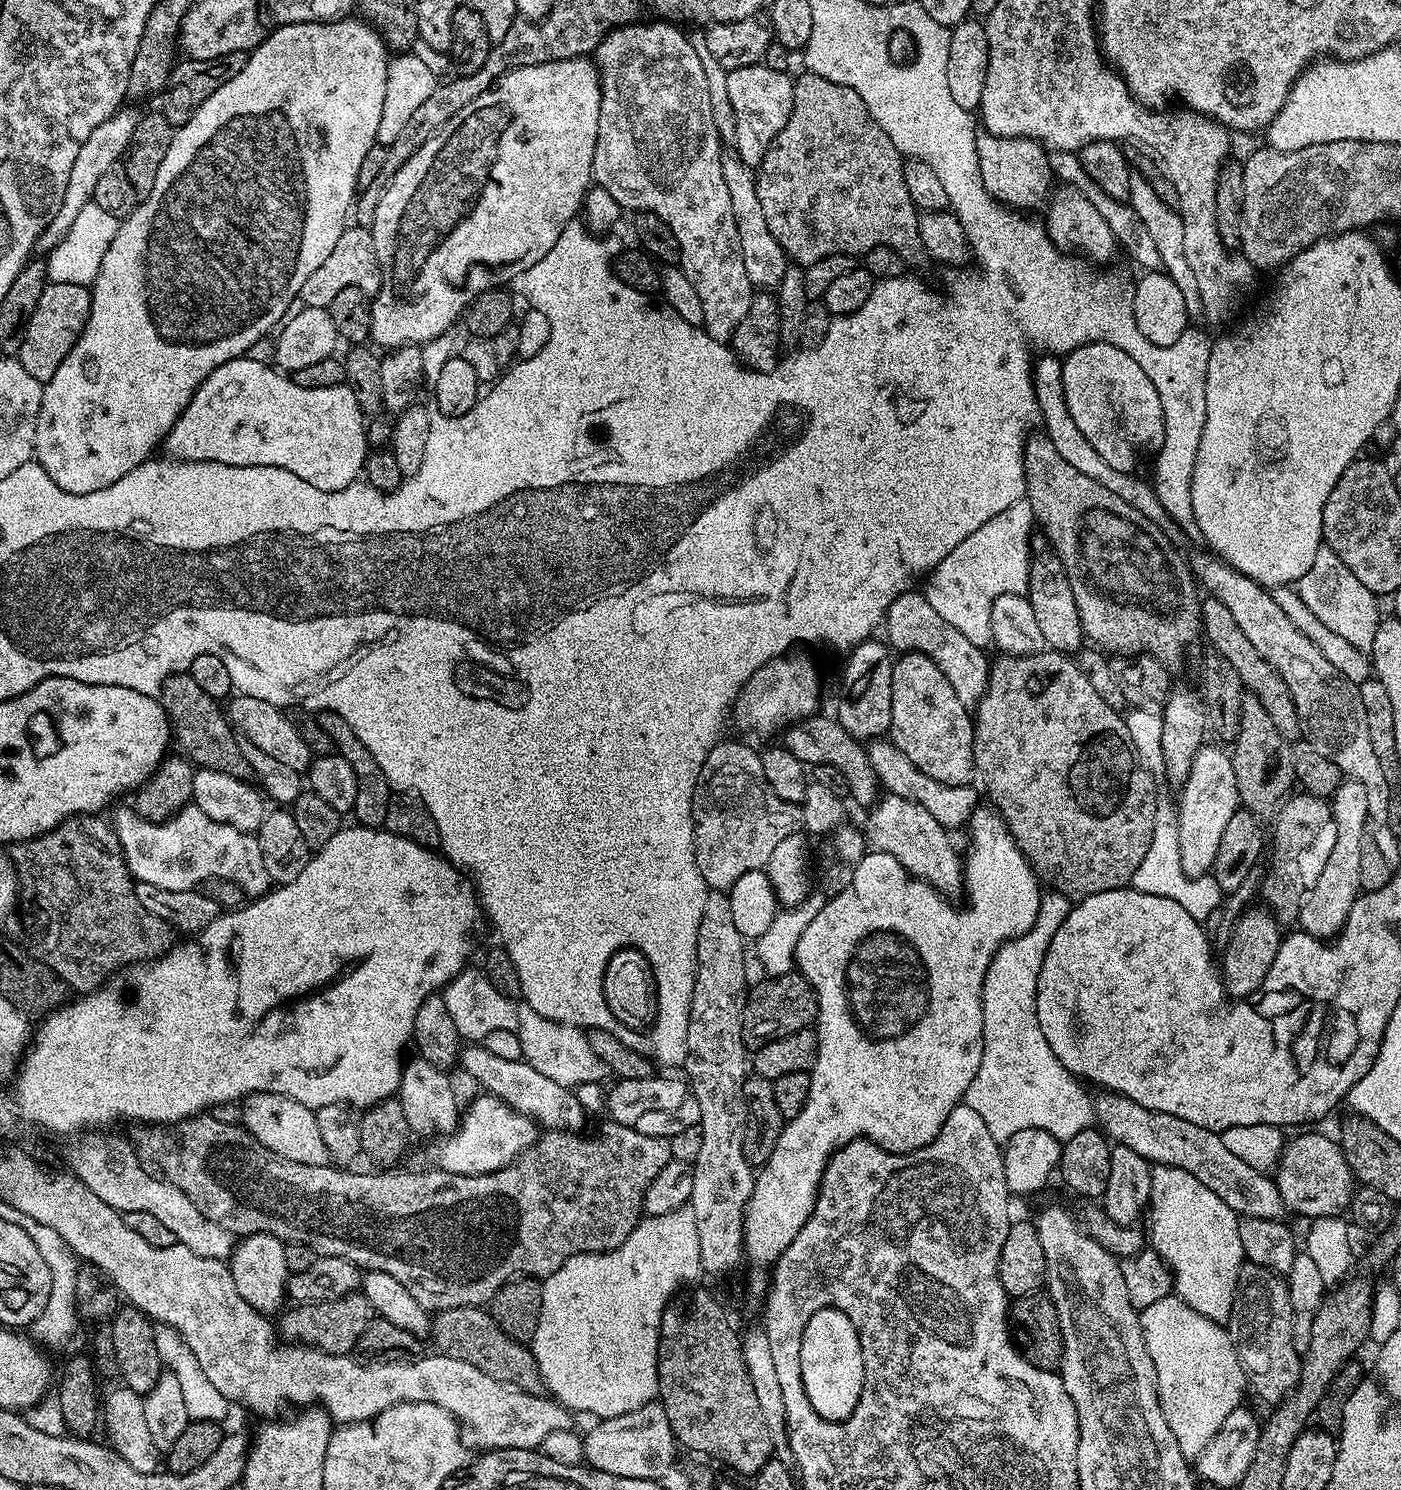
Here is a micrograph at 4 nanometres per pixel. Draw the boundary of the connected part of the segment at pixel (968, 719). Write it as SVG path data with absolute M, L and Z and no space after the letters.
M905 652L895 657L892 666L892 731L890 739L910 762L922 774L934 778L934 782L942 782L946 786L962 786L973 779L976 767L974 766L974 734L972 726L974 720L970 710L958 702L958 694L954 694L954 686L950 686L946 674L926 658L926 654Z

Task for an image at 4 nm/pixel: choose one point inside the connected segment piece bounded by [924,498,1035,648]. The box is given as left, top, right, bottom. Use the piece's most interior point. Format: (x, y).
(994, 560)

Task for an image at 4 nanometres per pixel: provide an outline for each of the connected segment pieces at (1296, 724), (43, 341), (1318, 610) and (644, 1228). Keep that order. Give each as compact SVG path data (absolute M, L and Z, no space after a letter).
M1211 598L1205 599L1200 605L1200 623L1203 639L1208 639L1212 643L1211 651L1224 656L1226 662L1230 662L1230 666L1238 670L1238 678L1244 683L1245 689L1251 696L1258 698L1262 706L1266 706L1266 714L1270 714L1274 726L1278 726L1278 730L1290 742L1295 741L1300 736L1300 719L1296 713L1294 698L1290 698L1290 690L1286 682L1282 682L1278 670L1274 670L1270 662L1263 660L1254 650L1254 645L1246 639L1246 634L1242 634L1242 629L1238 627L1238 622L1234 622L1230 610L1226 610L1222 602Z
M74 282L45 284L42 298L38 298L38 306L34 306L34 314L30 314L30 322L24 331L22 346L18 353L22 366L26 366L28 373L38 378L40 384L45 385L50 378L54 378L54 370L62 366L62 358L66 358L74 342L78 342L90 318L91 301L91 291L83 284Z
M1321 545L1314 556L1313 565L1297 580L1296 589L1302 602L1334 634L1345 638L1346 642L1358 649L1371 649L1382 619L1376 608L1376 594L1367 590L1327 545Z
M685 1206L674 1210L670 1214L661 1216L644 1216L636 1228L618 1246L609 1252L583 1252L570 1258L554 1274L550 1274L543 1281L540 1293L542 1294L542 1310L538 1318L536 1333L530 1341L534 1358L538 1362L538 1370L544 1379L544 1387L550 1393L551 1399L564 1405L573 1413L589 1412L592 1418L605 1420L614 1418L618 1414L630 1414L630 1410L638 1410L642 1406L653 1403L657 1399L660 1387L658 1386L658 1338L660 1337L660 1323L666 1306L685 1286L691 1285L702 1276L700 1267L700 1251L698 1250L698 1222L694 1222L694 1210Z

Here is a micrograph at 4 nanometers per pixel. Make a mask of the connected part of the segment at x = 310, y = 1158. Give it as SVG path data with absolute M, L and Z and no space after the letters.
M254 1092L243 1101L242 1107L242 1127L255 1140L262 1142L266 1150L274 1150L274 1154L290 1158L290 1162L302 1162L310 1166L329 1163L329 1152L318 1130L313 1109L302 1106L302 1102L294 1102L294 1098L273 1092Z

